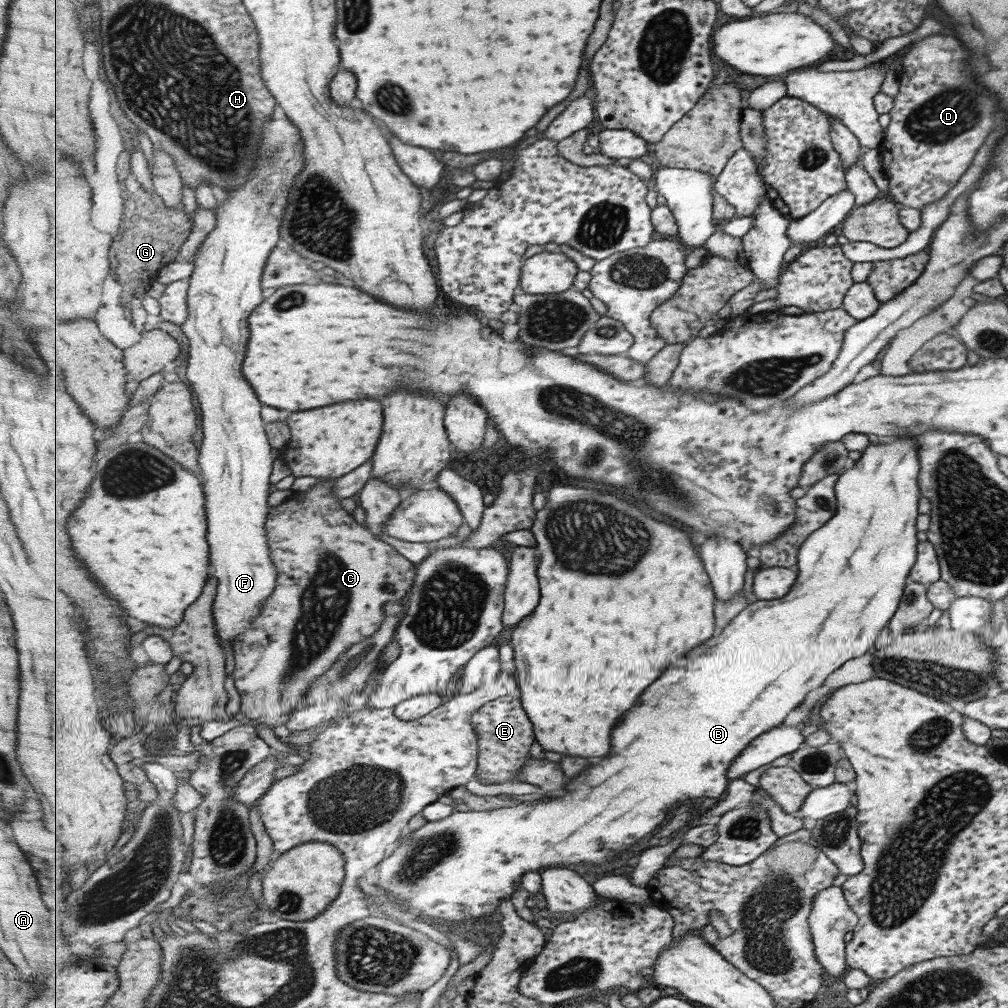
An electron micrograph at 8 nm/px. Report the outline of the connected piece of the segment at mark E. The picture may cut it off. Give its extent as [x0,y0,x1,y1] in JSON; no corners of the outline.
[472,693,536,785]

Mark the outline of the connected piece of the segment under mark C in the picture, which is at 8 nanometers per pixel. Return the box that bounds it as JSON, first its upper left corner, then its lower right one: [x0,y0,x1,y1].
[233,477,418,728]

